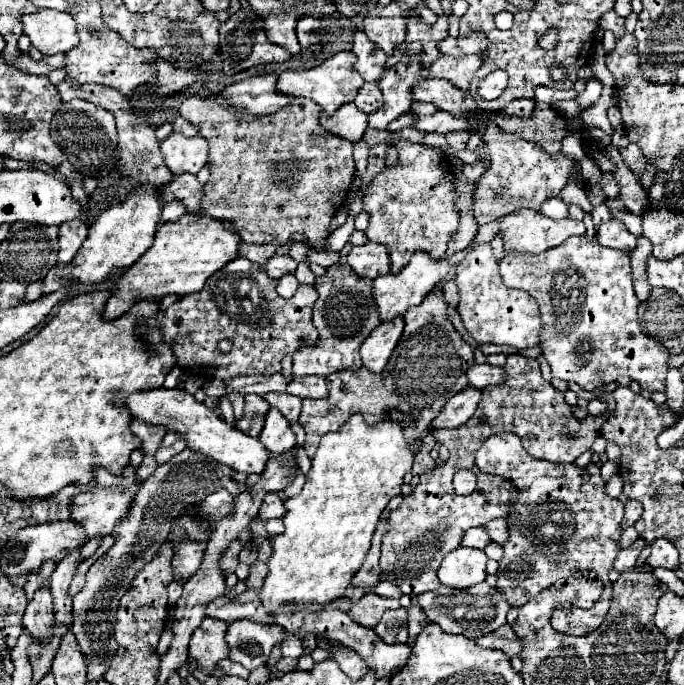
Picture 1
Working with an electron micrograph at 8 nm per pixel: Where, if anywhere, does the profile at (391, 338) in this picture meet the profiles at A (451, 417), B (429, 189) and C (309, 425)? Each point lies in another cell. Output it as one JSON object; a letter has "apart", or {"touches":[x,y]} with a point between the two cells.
{"A":"apart","B":"apart","C":{"touches":[391,353]}}

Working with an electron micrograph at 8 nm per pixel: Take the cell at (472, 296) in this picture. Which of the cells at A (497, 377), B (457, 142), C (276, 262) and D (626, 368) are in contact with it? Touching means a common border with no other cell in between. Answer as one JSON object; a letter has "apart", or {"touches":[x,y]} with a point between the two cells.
{"A":"apart","B":"apart","C":"apart","D":{"touches":[530,295]}}

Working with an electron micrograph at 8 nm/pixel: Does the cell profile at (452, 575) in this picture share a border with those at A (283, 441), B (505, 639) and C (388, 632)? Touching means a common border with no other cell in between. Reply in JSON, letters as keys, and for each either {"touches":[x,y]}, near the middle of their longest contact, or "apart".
{"A":"apart","B":"apart","C":"apart"}

